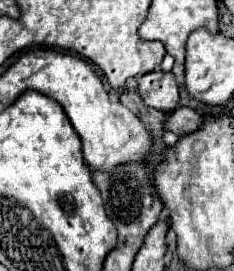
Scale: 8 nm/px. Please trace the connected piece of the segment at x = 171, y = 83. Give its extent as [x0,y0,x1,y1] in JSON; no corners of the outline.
[137,69,179,113]

